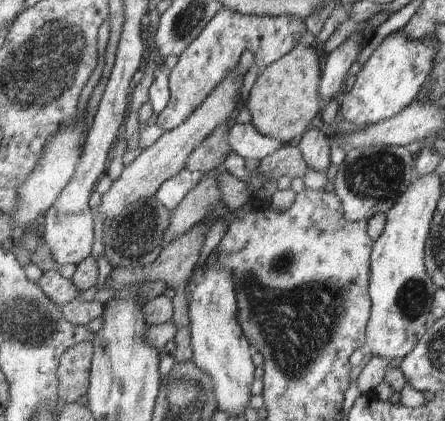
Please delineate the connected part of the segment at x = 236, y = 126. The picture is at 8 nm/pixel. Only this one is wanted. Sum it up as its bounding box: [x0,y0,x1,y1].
[227,122,283,161]

